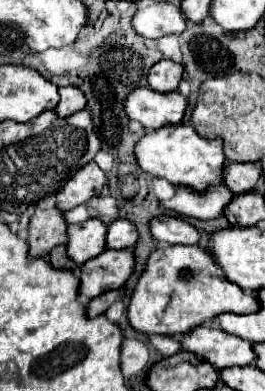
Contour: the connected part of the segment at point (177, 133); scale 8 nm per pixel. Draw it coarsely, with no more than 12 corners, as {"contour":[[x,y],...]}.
{"contour":[[165,126],[135,146],[139,166],[171,184],[223,184],[221,138]]}

